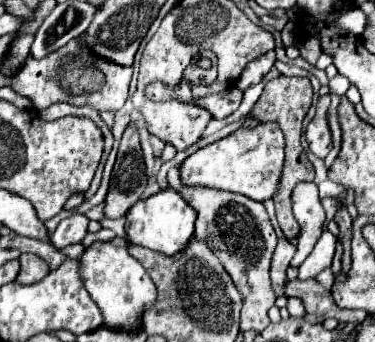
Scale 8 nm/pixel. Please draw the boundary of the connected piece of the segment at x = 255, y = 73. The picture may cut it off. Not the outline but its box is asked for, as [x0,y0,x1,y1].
[234,50,276,90]

